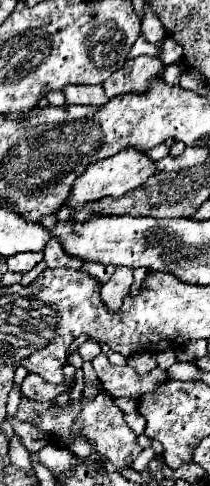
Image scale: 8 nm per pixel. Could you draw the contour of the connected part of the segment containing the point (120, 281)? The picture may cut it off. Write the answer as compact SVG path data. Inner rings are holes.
M117 268L115 274L101 286L101 300L109 312L119 312L125 296L129 294L129 286L133 284L131 268Z

